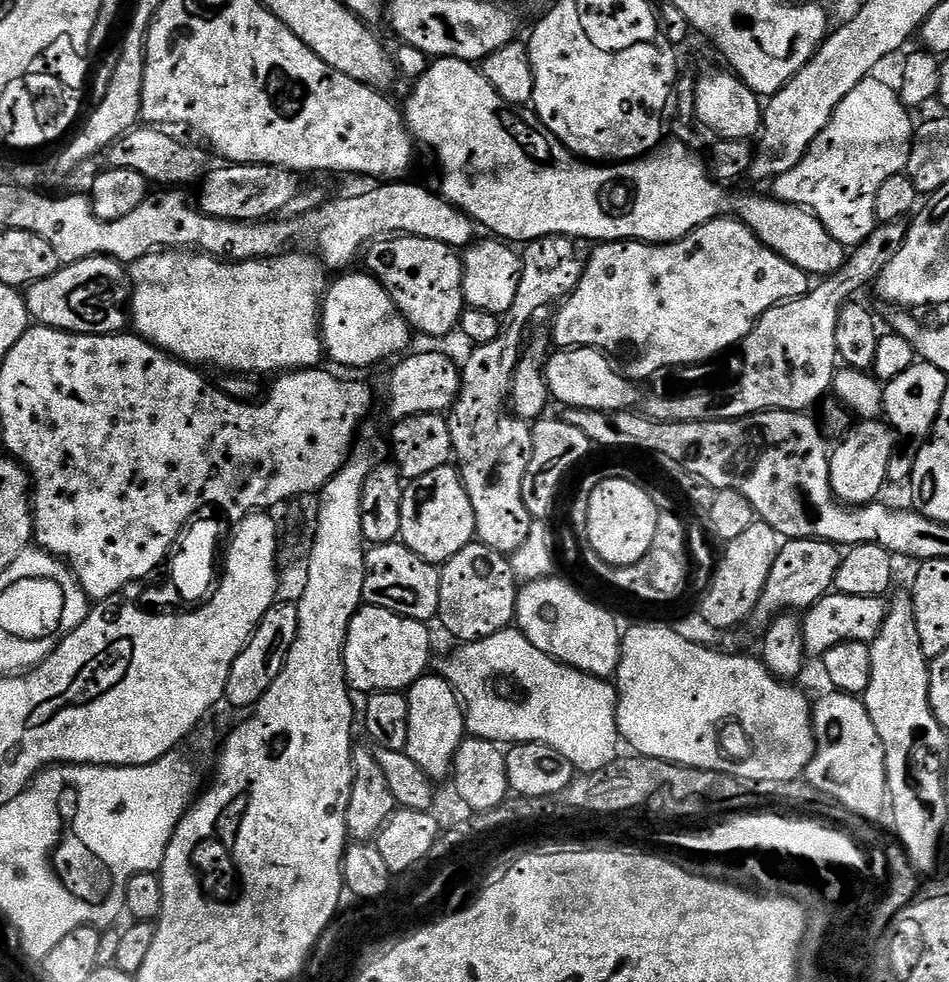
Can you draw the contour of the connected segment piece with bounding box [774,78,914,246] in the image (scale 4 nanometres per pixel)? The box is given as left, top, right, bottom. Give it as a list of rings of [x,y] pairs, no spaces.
[[[877,78],[863,80],[834,110],[828,125],[814,138],[802,162],[774,181],[775,199],[797,204],[820,219],[822,226],[842,245],[857,246],[877,228],[874,198],[886,178],[907,169],[914,123],[900,103],[897,89]]]

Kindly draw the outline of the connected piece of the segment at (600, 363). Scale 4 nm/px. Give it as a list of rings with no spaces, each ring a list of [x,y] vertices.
[[[566,348],[548,357],[544,373],[551,399],[564,408],[585,408],[603,412],[623,412],[631,409],[636,400],[633,381],[623,371],[615,372],[605,353],[598,348]]]

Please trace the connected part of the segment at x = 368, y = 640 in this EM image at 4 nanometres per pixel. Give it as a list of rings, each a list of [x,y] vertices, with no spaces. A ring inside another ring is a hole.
[[[361,607],[350,622],[344,647],[344,672],[349,685],[363,694],[407,690],[417,678],[429,671],[432,636],[428,628],[429,625],[422,620],[411,620],[381,608]]]

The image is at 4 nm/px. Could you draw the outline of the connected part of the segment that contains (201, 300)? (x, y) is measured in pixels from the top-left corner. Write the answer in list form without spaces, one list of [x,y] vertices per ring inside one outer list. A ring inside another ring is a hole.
[[[161,250],[151,252],[146,258],[137,260],[130,268],[130,279],[132,281],[132,302],[130,305],[130,324],[135,335],[144,337],[157,348],[185,364],[193,366],[204,366],[209,364],[212,368],[222,369],[225,373],[253,373],[272,372],[271,374],[283,374],[289,370],[302,368],[315,368],[321,363],[325,355],[324,342],[320,339],[320,309],[322,297],[326,291],[325,269],[321,261],[315,255],[305,254],[300,250],[289,250],[279,256],[269,256],[265,260],[247,260],[241,264],[217,260],[214,256],[193,254],[188,250]]]

